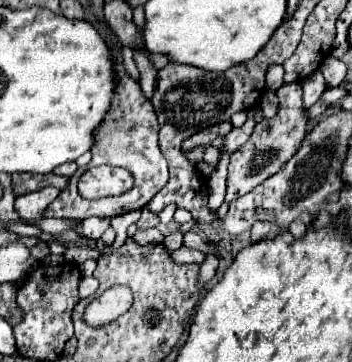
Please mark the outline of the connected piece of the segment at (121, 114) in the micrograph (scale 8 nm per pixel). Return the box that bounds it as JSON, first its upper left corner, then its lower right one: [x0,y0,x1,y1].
[44,46,168,218]

